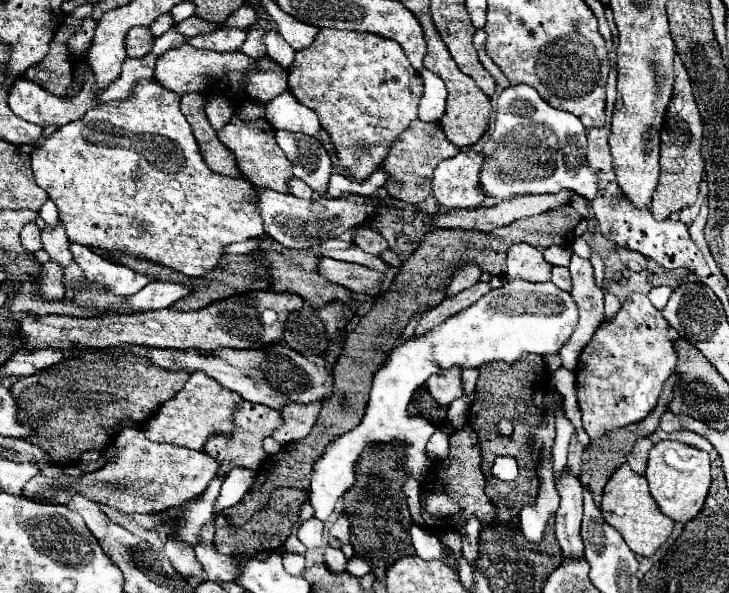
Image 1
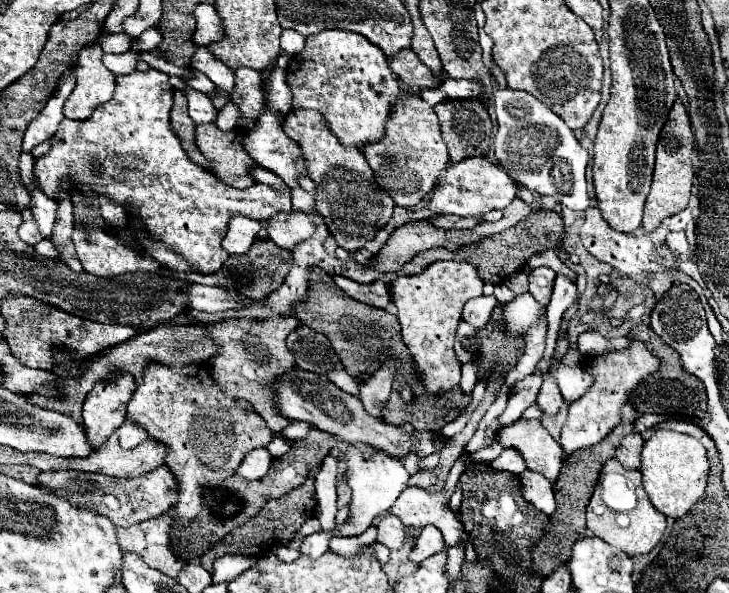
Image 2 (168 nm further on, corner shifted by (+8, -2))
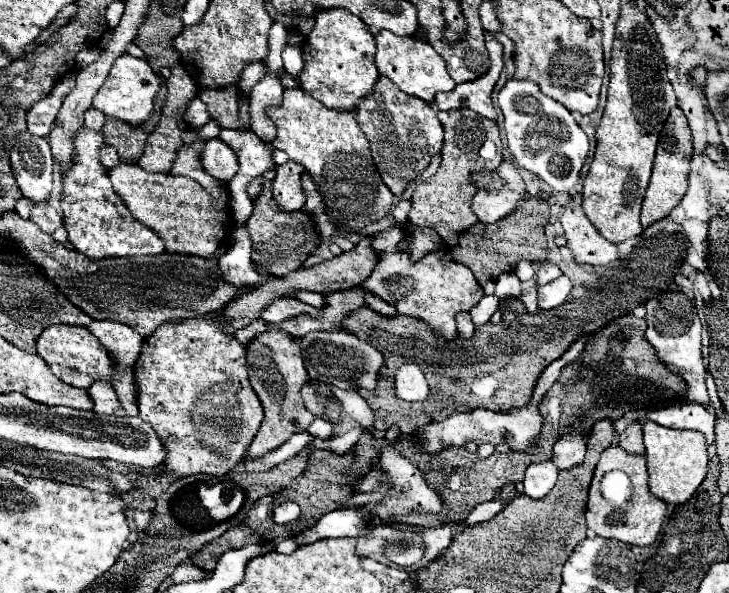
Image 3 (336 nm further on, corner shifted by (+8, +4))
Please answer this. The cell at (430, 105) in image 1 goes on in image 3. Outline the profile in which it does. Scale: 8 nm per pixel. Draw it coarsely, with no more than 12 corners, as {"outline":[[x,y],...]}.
{"outline":[[489,36],[489,72],[453,92],[439,92],[439,110],[471,108],[495,120],[491,92],[503,68],[503,48]]}

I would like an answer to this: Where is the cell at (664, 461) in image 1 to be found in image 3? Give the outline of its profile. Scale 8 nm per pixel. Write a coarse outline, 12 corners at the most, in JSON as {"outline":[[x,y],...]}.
{"outline":[[645,422],[649,490],[685,504],[707,474],[705,436]]}

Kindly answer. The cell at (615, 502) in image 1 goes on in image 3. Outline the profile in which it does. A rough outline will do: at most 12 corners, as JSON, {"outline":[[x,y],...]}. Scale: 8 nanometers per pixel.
{"outline":[[611,446],[599,466],[627,472],[631,508],[613,508],[591,482],[587,528],[631,546],[661,532],[665,502],[647,488],[645,456]]}

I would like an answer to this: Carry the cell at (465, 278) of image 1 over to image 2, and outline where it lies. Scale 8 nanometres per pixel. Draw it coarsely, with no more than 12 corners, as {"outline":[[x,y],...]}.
{"outline":[[469,262],[397,276],[397,306],[429,392],[459,384],[453,350],[467,300],[483,294]]}

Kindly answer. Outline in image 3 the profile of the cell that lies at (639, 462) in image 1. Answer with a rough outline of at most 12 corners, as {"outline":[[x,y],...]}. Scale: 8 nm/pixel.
{"outline":[[629,424],[619,434],[619,446],[629,454],[643,454],[643,428]]}

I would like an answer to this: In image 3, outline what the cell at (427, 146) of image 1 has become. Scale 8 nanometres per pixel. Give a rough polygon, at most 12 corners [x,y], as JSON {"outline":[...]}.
{"outline":[[385,76],[357,104],[383,182],[401,196],[443,148],[433,106]]}

